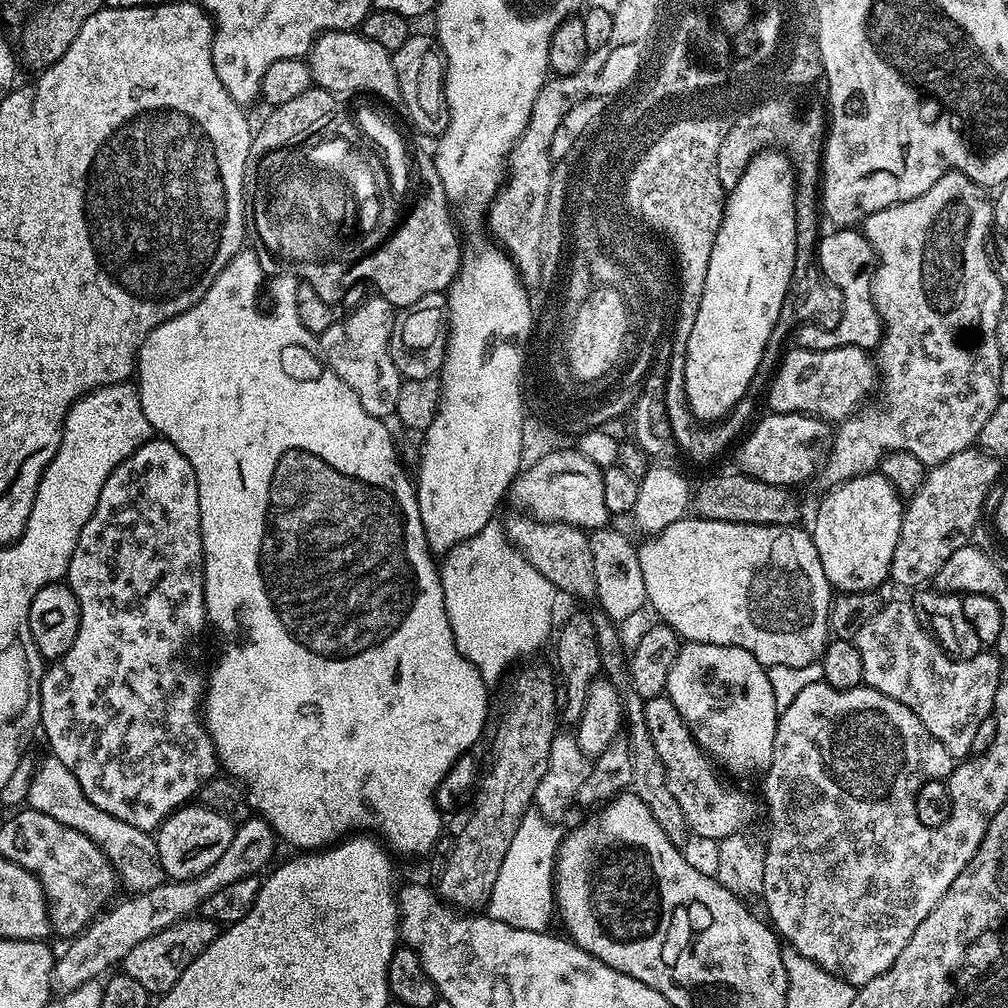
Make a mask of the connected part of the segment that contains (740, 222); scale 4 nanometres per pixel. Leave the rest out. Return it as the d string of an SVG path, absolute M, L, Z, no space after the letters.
M783 150L759 152L749 162L742 178L727 193L724 217L714 248L710 250L705 289L686 346L685 396L695 419L723 420L742 397L749 395L754 374L761 371L764 351L778 322L784 300L796 275L796 170Z

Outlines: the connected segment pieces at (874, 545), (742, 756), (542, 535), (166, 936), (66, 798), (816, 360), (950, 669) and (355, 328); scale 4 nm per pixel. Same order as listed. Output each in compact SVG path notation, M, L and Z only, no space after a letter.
M877 470L858 478L850 478L844 484L831 489L827 495L816 512L816 521L810 527L810 535L818 550L818 558L822 558L822 570L826 570L828 583L840 592L870 592L879 589L879 584L889 579L894 548L898 546L898 534L902 530L905 505L900 493Z
M685 643L670 666L666 695L670 703L682 714L692 738L702 751L725 773L748 776L751 772L763 773L770 766L774 750L774 734L778 709L774 702L774 690L770 686L768 668L746 650L738 646Z
M519 510L513 511L509 520L503 521L508 541L531 562L540 574L545 576L553 588L568 596L577 596L580 600L592 600L596 594L594 576L594 554L590 552L589 533L582 528L569 524L535 520Z
M193 914L187 920L174 922L166 926L166 930L150 934L146 942L138 942L138 946L134 946L130 954L126 954L122 961L123 975L134 978L134 982L141 986L146 986L150 994L169 992L174 982L182 978L182 970L186 970L186 966L190 966L190 962L194 962L194 958L198 958L198 954L202 954L202 950L206 950L206 946L210 946L210 942L214 942L217 935L217 924L212 920L205 920L199 914Z
M51 754L45 756L45 760L41 759L36 765L36 773L30 782L30 790L28 791L27 807L38 810L42 814L50 814L50 818L54 818L91 838L106 854L113 870L116 871L119 883L123 887L125 884L129 888L127 890L129 893L154 890L154 886L165 883L166 877L162 870L162 862L158 858L155 835L152 832L138 830L138 826L130 826L130 822L122 822L122 818L114 818L114 814L106 814L106 810L98 810L98 806L94 806L90 802L90 798L86 798L86 794L82 794L82 786L78 786L78 778L74 778L74 774L70 774L70 770L66 770L66 766L62 766L62 762L58 762L56 756Z
M842 346L834 350L806 350L789 347L766 389L773 413L817 416L819 420L839 422L855 416L869 403L868 395L878 388L878 365L865 349Z
M896 600L893 602L885 603L882 610L878 610L878 614L874 614L874 618L870 618L870 622L863 624L858 630L858 634L854 638L854 643L858 654L862 654L862 668L864 670L864 684L867 687L878 690L882 694L886 694L886 698L894 698L898 702L902 702L902 706L906 706L914 712L921 720L922 724L927 731L930 732L938 741L942 742L943 746L946 746L946 750L956 762L963 761L965 757L971 753L971 743L974 739L974 734L978 731L978 726L981 725L982 720L987 716L993 715L996 706L996 695L998 694L998 686L1000 682L1000 674L1002 671L1002 665L1000 662L999 655L992 650L981 650L977 656L970 658L969 660L953 660L947 652L941 648L939 642L935 636L932 635L931 631L922 623L921 620L916 617L916 612L908 604L903 604L902 601Z
M372 294L365 304L360 304L348 317L337 319L330 330L319 333L322 359L328 367L359 394L364 401L366 414L381 418L395 417L398 406L398 390L402 383L400 371L390 358L390 338L396 312L392 304L379 294Z

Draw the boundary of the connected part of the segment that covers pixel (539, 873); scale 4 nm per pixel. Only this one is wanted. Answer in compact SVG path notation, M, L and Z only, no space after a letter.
M529 810L522 818L521 825L507 847L486 905L487 915L492 919L506 922L511 928L518 930L543 932L549 927L552 914L554 918L556 855L562 839L560 826L535 810Z

